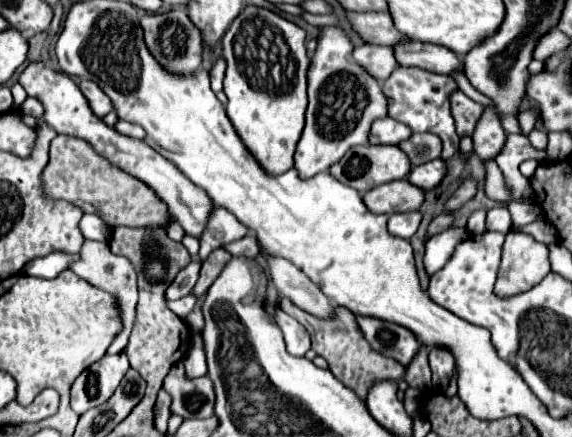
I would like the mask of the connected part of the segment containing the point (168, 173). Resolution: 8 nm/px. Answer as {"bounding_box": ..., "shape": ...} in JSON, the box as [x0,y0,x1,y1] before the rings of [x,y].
{"bounding_box":[20,62,214,238],"shape":[[[36,62],[36,64],[30,64],[22,72],[20,84],[28,92],[28,96],[38,98],[42,102],[44,120],[58,134],[68,134],[68,136],[86,140],[112,166],[118,166],[120,170],[142,180],[144,184],[150,184],[150,188],[160,196],[160,200],[166,202],[168,210],[174,214],[176,222],[184,228],[184,232],[200,238],[214,204],[212,204],[210,196],[206,196],[206,192],[202,188],[198,188],[196,184],[186,180],[186,176],[182,176],[182,172],[178,172],[178,168],[174,168],[174,164],[170,164],[164,156],[158,156],[158,152],[154,152],[146,142],[122,136],[122,134],[114,132],[114,128],[106,126],[98,116],[94,116],[94,112],[88,106],[88,100],[84,98],[80,88],[74,84],[74,80],[68,74],[48,68],[44,62]]]}

